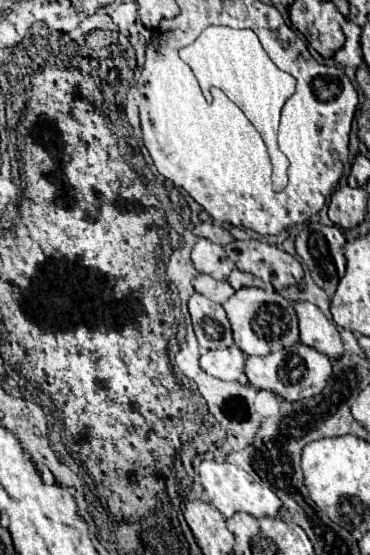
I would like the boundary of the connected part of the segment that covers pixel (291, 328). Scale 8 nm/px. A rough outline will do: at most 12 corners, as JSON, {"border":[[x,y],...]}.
{"border":[[243,287],[223,303],[235,345],[265,357],[299,343],[295,307]]}

